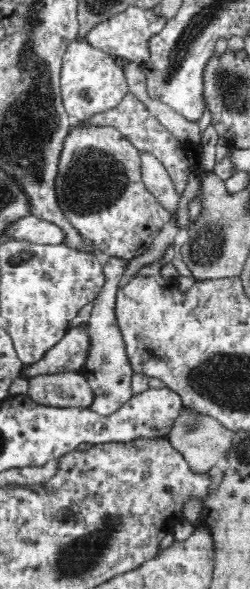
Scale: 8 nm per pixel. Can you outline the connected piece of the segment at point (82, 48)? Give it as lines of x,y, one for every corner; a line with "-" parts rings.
73,41
63,56
60,72
62,101
73,123
84,122
109,108
115,108
129,86
123,71
115,64
114,57
91,46
88,41

